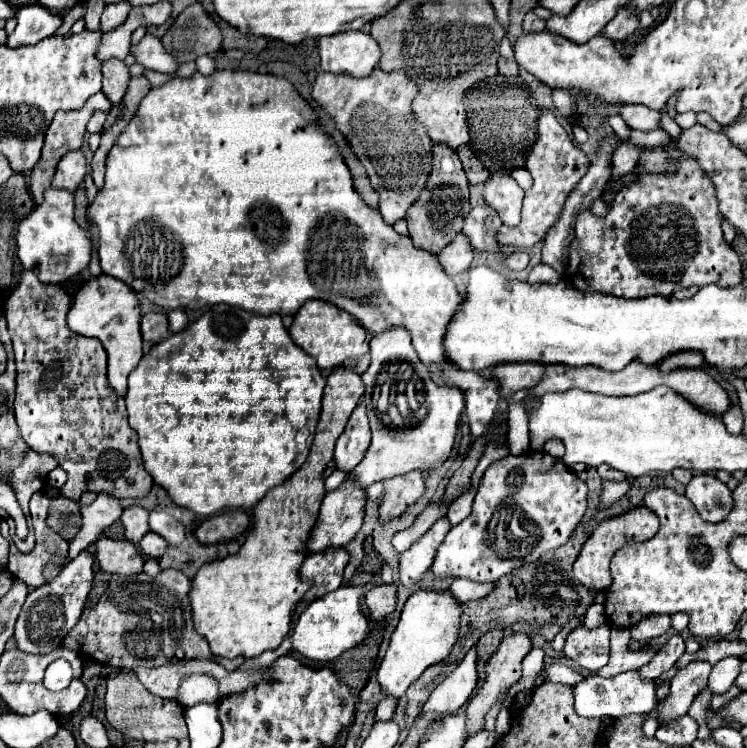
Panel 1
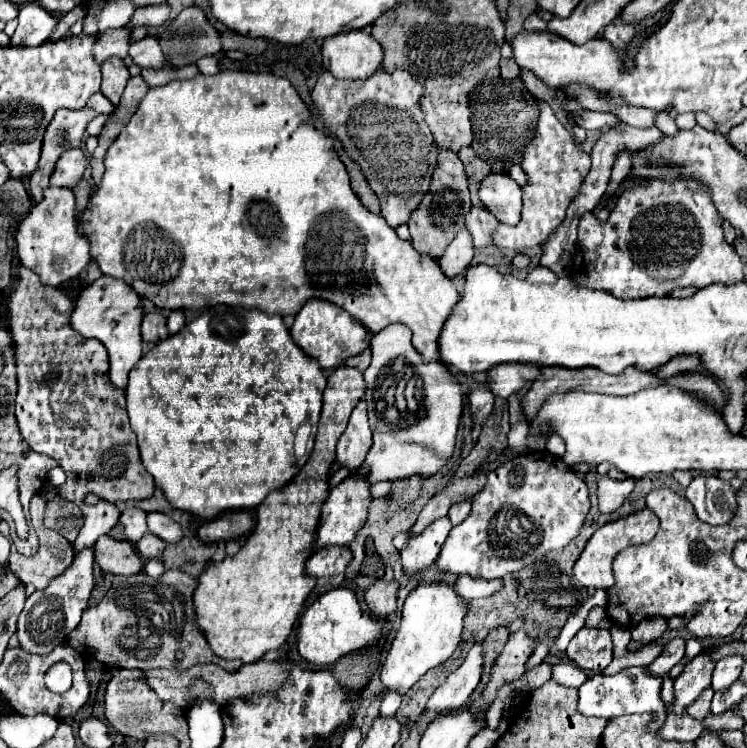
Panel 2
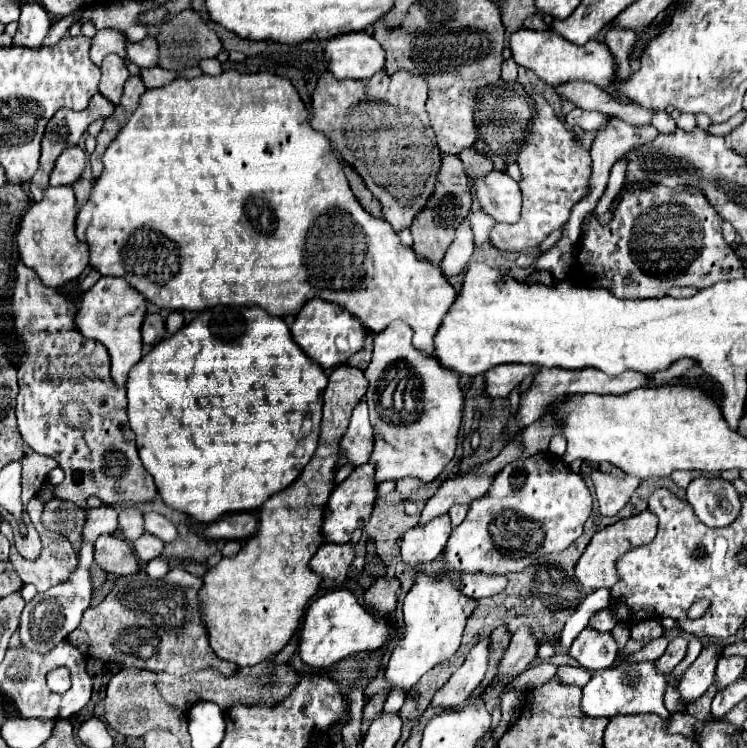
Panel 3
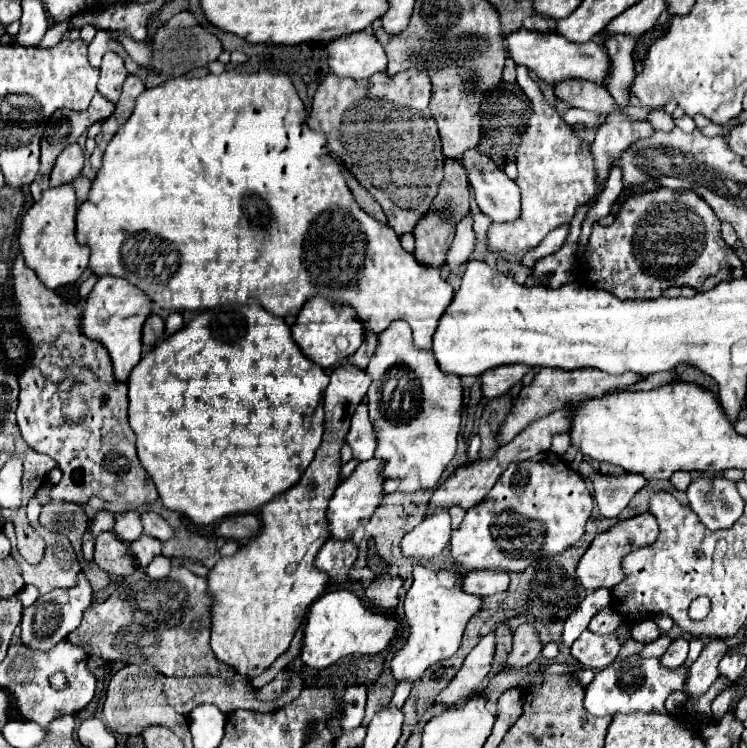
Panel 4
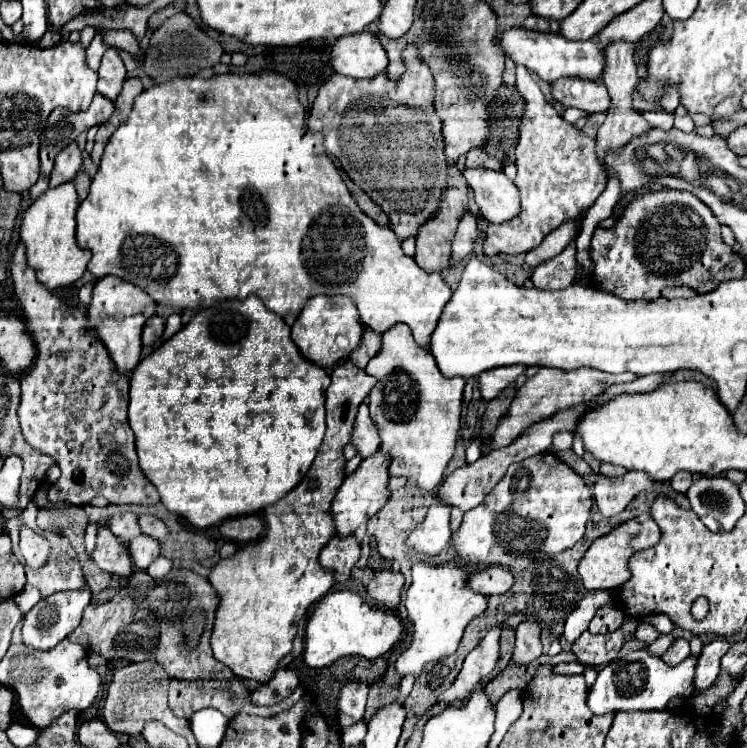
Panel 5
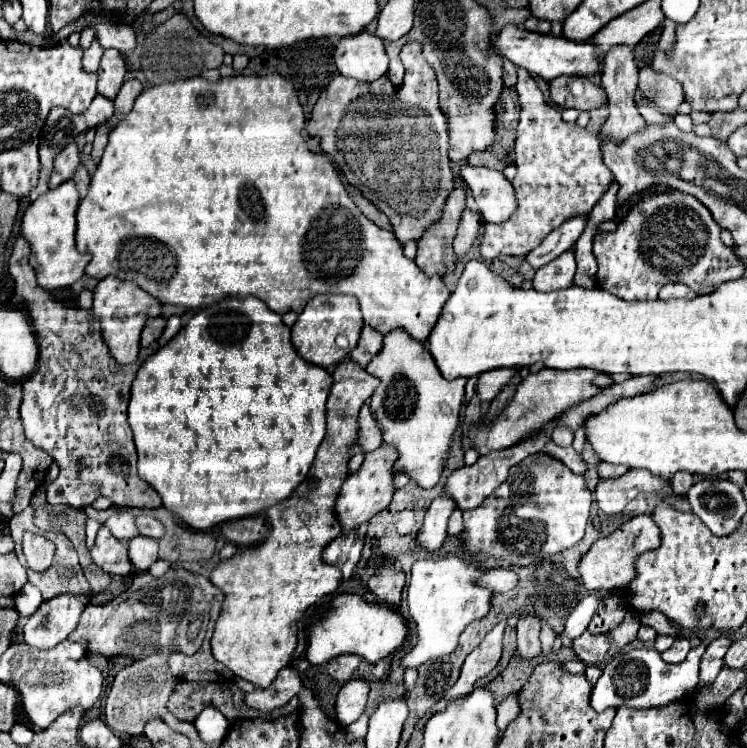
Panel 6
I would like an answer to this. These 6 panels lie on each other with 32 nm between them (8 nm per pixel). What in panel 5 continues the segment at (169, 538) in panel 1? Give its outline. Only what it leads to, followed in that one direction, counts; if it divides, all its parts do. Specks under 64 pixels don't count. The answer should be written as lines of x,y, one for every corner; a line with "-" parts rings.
142,514
142,516
138,516
138,524
140,524
142,534
146,534
146,536
152,536
152,538
156,538
156,540
162,540
162,538
168,536
166,524
164,524
160,518
156,518
156,516

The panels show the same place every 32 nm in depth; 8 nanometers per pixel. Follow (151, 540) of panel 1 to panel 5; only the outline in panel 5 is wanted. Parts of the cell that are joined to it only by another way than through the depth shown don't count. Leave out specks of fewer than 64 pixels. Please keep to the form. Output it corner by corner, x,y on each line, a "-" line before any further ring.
140,534
134,540
130,540
128,550
130,550
130,558
132,558
134,566
138,570
146,570
160,556
160,542
150,536

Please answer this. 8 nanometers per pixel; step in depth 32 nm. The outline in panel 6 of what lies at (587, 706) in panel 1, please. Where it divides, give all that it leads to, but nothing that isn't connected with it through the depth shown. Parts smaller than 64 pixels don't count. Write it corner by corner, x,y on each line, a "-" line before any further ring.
700,640
698,646
694,646
686,660
680,664
666,664
660,658
660,652
656,652
654,648
636,648
630,652
622,652
618,656
614,656
614,660
610,660
604,666
604,674
600,676
600,680
594,686
592,692
592,708
596,712
604,712
606,708
618,708
618,706
626,706
626,708
636,708
636,710
644,710
644,708
662,708
670,702
674,702
676,698
682,700
686,696
690,696
696,686
698,686
698,670
700,670
700,658
704,654
704,650
708,648
708,640

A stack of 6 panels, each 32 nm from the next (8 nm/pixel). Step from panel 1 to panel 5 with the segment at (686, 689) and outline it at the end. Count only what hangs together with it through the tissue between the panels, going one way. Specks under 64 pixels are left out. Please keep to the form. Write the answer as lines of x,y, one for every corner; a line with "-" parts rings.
716,638
704,646
704,650
698,658
694,690
706,690
714,684
714,680
718,678
718,672
720,672
720,660
728,648
730,648
730,644
726,638

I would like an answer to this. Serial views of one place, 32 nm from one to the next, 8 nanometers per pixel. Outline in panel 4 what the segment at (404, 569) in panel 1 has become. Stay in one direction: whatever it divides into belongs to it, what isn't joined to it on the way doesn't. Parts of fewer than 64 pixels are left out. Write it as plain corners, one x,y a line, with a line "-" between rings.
438,508
428,514
422,524
408,532
402,540
402,552
406,558
416,558
418,562
430,562
440,554
450,540
450,514
446,508

